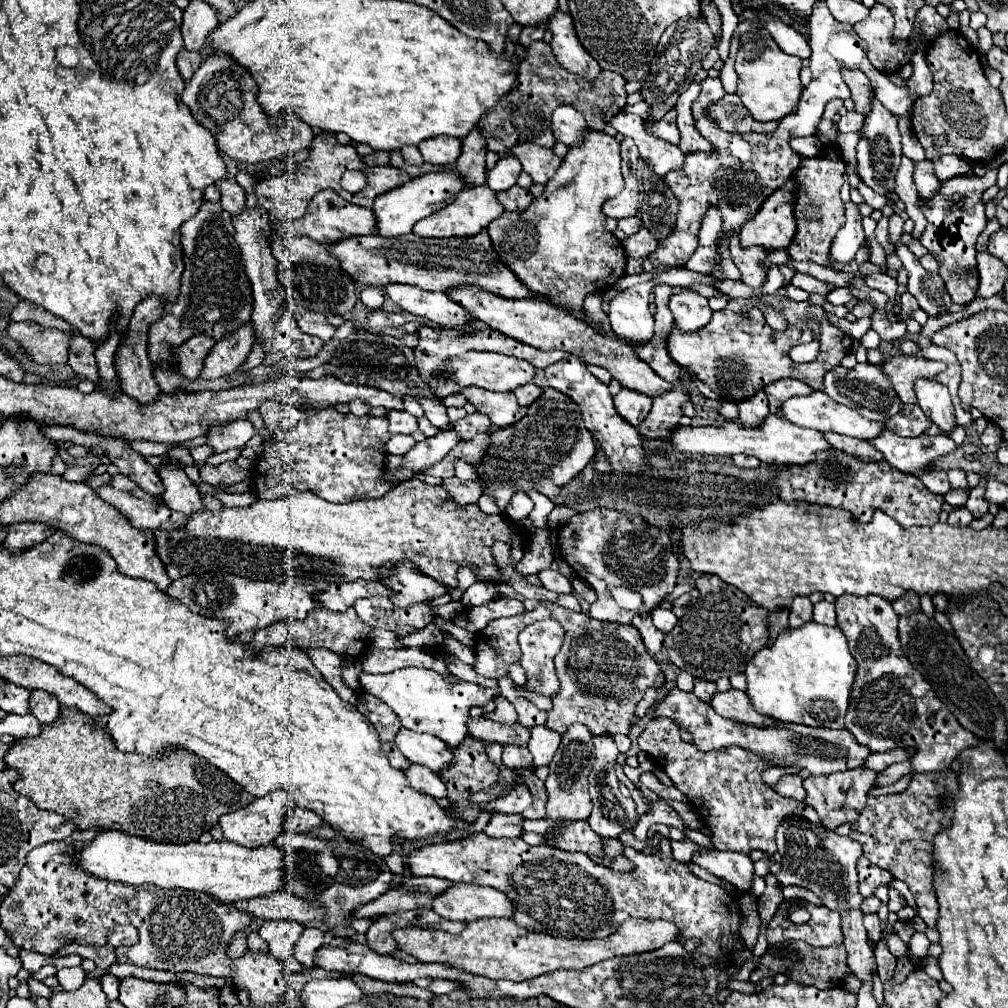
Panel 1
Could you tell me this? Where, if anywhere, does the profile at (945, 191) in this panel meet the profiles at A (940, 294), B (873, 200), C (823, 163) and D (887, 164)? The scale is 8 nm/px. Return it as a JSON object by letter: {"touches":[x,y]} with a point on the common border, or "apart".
{"A":{"touches":[945,287]},"B":"apart","C":"apart","D":"apart"}

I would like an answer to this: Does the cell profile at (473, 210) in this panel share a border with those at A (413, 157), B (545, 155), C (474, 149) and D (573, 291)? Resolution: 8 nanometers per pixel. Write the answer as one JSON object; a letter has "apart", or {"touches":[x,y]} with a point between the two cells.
{"A":"apart","B":"apart","C":{"touches":[475,185]},"D":{"touches":[496,218]}}

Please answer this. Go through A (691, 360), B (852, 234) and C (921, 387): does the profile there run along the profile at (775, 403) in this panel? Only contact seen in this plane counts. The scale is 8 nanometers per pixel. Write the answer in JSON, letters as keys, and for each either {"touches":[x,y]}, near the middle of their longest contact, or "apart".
{"A":{"touches":[791,377]},"B":"apart","C":"apart"}

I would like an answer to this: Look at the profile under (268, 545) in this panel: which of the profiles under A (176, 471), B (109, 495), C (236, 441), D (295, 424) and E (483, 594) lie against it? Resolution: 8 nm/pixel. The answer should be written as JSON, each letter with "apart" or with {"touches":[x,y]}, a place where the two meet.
{"A":{"touches":[195,511]},"B":{"touches":[171,529]},"C":"apart","D":{"touches":[327,499]},"E":{"touches":[489,579]}}

